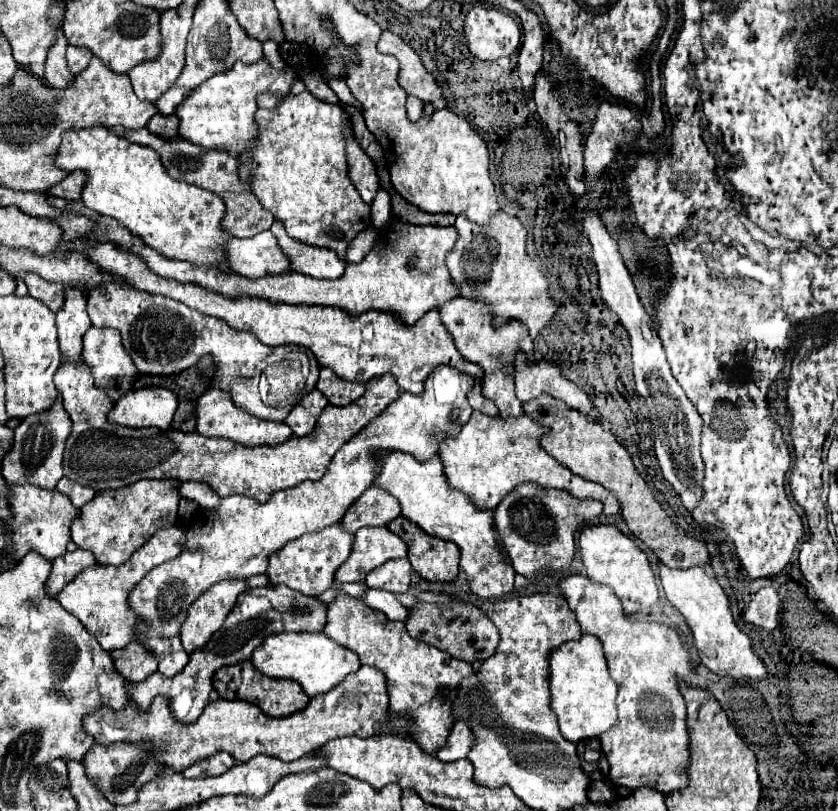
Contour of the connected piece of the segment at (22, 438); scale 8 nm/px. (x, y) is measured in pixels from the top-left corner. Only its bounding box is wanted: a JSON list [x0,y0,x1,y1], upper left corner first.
[2,395,72,491]

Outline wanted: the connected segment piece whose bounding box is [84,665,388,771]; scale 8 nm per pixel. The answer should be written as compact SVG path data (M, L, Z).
M360 667L360 671L348 675L342 683L338 683L332 691L324 695L316 695L310 703L288 717L272 719L260 711L260 707L246 701L212 701L200 715L200 719L192 725L180 725L170 709L166 697L156 697L152 707L146 713L138 713L134 703L130 701L122 713L112 713L112 709L100 709L100 713L92 713L92 717L84 717L84 729L94 735L96 743L140 743L150 741L154 745L156 759L174 769L182 771L188 765L204 759L216 751L230 753L236 761L248 761L260 753L272 755L284 761L300 759L304 755L314 753L326 741L338 737L376 737L380 735L374 725L388 721L388 689L386 677L376 667Z

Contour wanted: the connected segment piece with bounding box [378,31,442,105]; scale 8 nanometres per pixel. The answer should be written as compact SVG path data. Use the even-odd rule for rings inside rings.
M382 31L382 37L378 41L378 51L394 55L400 61L400 87L418 99L422 103L438 103L442 99L442 85L438 85L436 77L426 71L422 65L418 53L406 45L398 35L392 31Z

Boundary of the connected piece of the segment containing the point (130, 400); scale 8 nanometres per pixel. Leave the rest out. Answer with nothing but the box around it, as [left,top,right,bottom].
[110,385,178,429]

